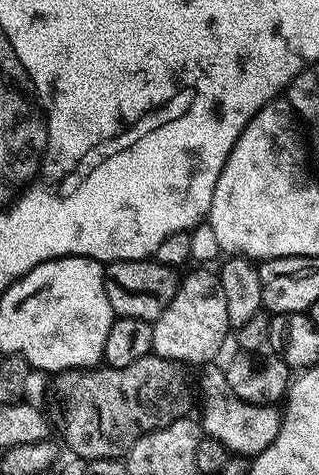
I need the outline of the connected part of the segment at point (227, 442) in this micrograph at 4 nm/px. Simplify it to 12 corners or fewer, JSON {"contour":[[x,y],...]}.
{"contour":[[209,362],[197,387],[202,432],[252,459],[279,435],[282,410],[232,391]]}

